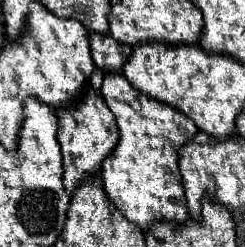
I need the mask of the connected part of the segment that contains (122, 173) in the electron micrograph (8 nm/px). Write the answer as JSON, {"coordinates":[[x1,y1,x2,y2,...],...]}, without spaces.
{"coordinates":[[117,72,105,74,101,94,103,94,109,110,115,114,117,128,119,128,119,142,117,142,113,154,107,156,103,160,103,166,101,166,103,188,105,188,107,196,115,202,117,210,127,220,137,224,141,230,145,230,147,224,155,222,157,218,165,218,165,220,171,220,175,224,183,224,189,218,189,212,187,212,185,192,183,192,181,174,179,174,177,164,179,164,179,148,189,138,193,138,197,134,195,122,191,118,187,118,183,112,179,112,177,108,163,104,163,102,139,92,123,74,117,74]]}

